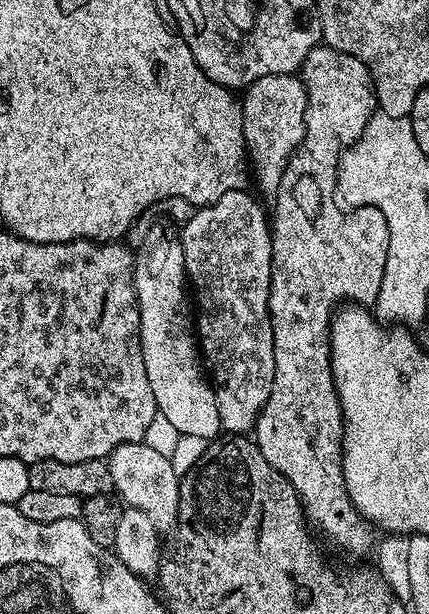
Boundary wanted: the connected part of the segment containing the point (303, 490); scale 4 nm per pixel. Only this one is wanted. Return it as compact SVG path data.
M325 44L308 52L300 77L308 96L306 131L273 195L274 214L272 210L269 219L272 266L268 308L275 342L275 376L268 400L258 412L252 438L257 442L264 460L268 460L276 472L286 475L309 521L313 525L315 522L348 553L366 554L372 550L372 530L352 504L342 471L342 409L330 367L330 319L343 300L350 304L377 303L388 264L388 234L346 234L346 218L342 215L344 210L336 201L338 162L342 159L342 151L362 135L368 120L376 113L374 81L366 65L356 60L356 56L348 56L348 52L340 52Z

